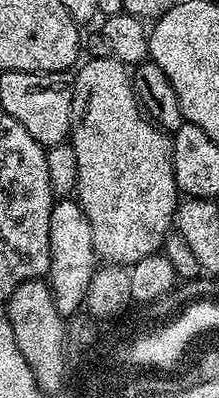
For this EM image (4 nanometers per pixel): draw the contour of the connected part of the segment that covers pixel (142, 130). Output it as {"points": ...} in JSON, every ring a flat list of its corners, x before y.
{"points":[[108,54,103,55,98,57,97,60,86,61,87,59,85,59,75,69,75,72,77,71,76,76,74,75,72,80,72,130,70,143,74,146,74,154,78,157,78,182,76,183,74,196,86,214,86,222,90,222,90,234,94,234,94,250,97,257,112,266,131,266,131,264,138,262,142,258,157,255,163,249,164,240,168,233,173,231,174,228,178,189,174,178,174,166,172,165,172,142,169,133,145,117,140,107,140,101,136,99,132,89,132,77,129,69,121,60,117,60]]}

